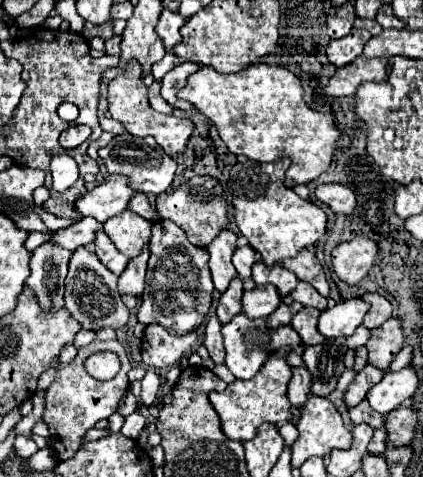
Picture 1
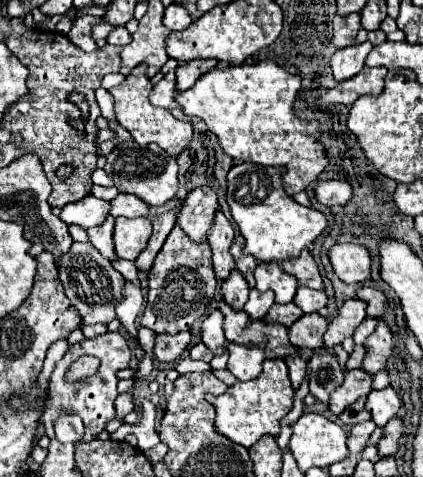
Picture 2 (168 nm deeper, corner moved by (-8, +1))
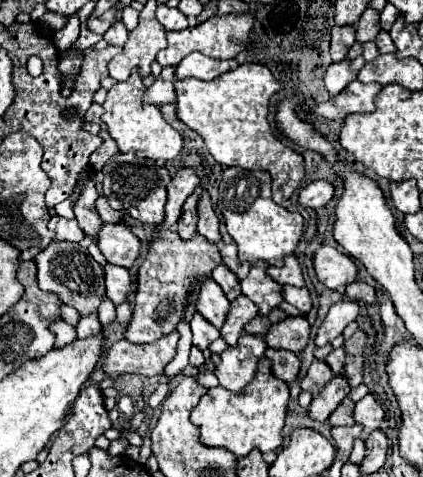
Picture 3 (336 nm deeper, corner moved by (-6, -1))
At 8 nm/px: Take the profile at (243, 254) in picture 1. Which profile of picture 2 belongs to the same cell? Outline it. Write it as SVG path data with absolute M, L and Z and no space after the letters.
M232 244L232 248L230 248L230 254L232 254L234 262L236 262L236 268L238 268L238 270L244 274L244 278L248 280L250 288L254 288L254 268L258 266L258 260L256 260L254 256L248 256L248 254L244 254L240 244Z

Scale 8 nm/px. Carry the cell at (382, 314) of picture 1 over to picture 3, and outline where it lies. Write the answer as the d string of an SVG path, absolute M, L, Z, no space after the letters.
M366 282L348 284L346 294L348 294L350 300L356 300L356 302L364 302L364 304L374 304L376 302L376 290Z

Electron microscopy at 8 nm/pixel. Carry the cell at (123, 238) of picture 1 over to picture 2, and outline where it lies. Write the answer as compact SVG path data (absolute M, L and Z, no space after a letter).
M116 218L114 224L114 250L118 258L136 260L146 248L152 234L152 224L148 218Z

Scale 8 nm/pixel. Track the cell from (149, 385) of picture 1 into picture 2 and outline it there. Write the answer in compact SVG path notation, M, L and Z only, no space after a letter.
M146 402L144 404L144 412L142 412L142 418L138 420L138 424L129 425L123 423L110 438L115 441L124 441L125 435L134 434L137 438L137 446L140 451L145 452L160 442L158 432L156 432L156 426L154 426L154 420L156 420L156 412L154 412L154 404L152 402Z

